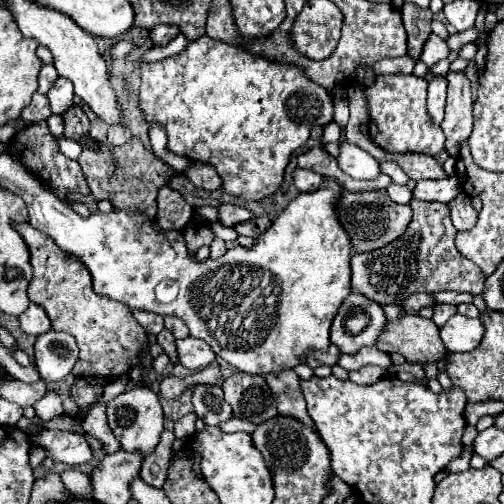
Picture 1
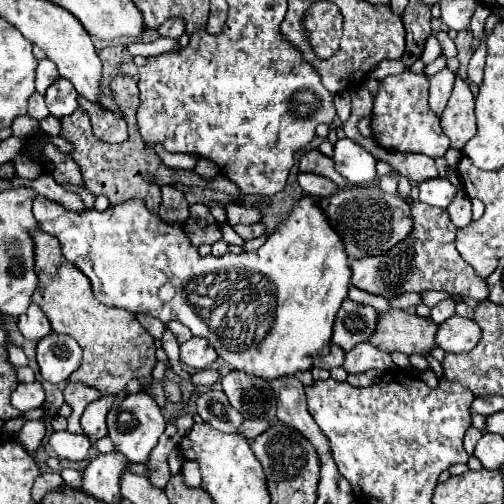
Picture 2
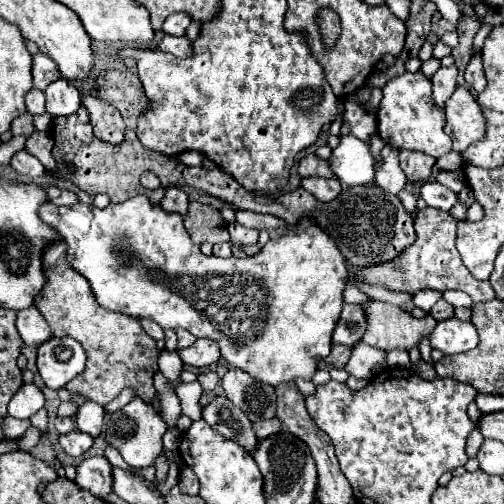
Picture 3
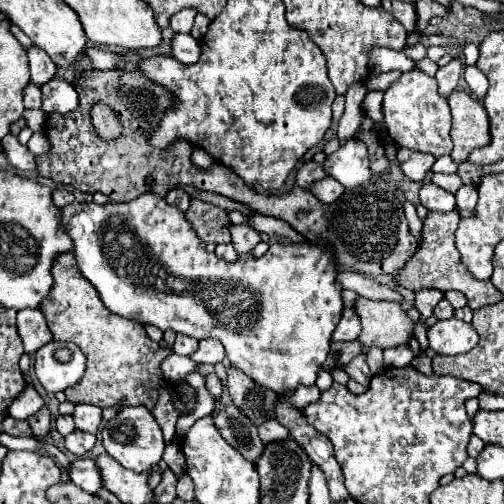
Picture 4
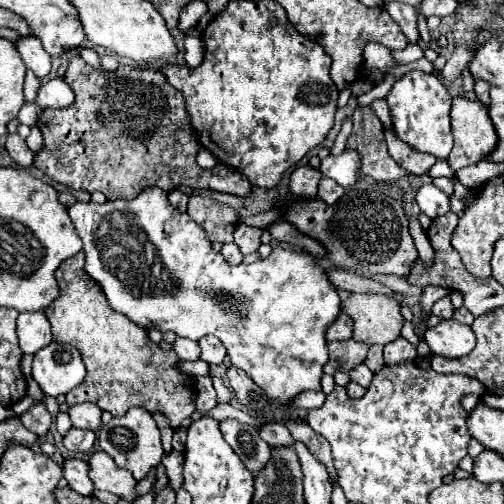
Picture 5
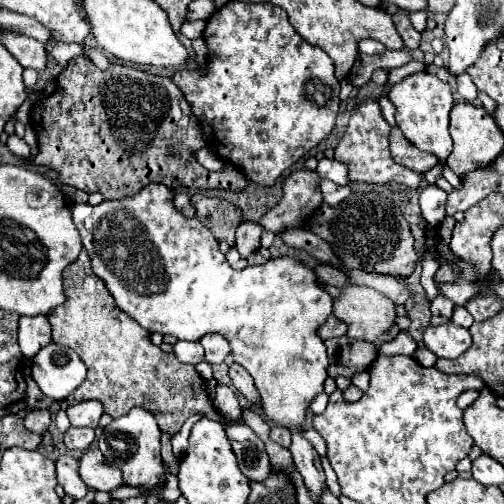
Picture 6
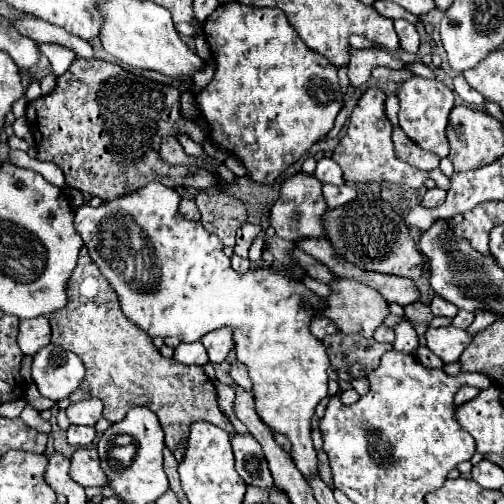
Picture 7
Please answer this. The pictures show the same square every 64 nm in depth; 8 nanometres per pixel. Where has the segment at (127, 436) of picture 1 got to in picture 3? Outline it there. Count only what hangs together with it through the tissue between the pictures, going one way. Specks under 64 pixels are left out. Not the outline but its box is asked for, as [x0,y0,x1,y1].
[106,398,166,468]

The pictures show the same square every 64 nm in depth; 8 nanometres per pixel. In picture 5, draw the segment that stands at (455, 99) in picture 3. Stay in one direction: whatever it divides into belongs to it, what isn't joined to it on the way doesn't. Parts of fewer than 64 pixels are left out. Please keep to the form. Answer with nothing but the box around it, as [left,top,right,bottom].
[446,96,498,172]

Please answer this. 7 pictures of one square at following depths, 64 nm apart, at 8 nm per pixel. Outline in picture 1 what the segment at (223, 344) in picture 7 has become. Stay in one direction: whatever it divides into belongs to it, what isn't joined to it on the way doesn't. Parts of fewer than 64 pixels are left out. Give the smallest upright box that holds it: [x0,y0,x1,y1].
[176,338,216,370]

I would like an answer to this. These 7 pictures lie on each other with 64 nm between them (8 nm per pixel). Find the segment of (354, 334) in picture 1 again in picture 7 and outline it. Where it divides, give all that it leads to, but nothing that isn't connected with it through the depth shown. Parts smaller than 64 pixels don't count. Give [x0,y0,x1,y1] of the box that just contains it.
[310,318,338,340]

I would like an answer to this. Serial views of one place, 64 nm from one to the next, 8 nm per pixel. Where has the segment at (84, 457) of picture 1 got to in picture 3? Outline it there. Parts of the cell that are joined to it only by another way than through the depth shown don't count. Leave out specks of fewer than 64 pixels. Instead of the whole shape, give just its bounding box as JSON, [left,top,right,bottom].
[58,430,94,456]

